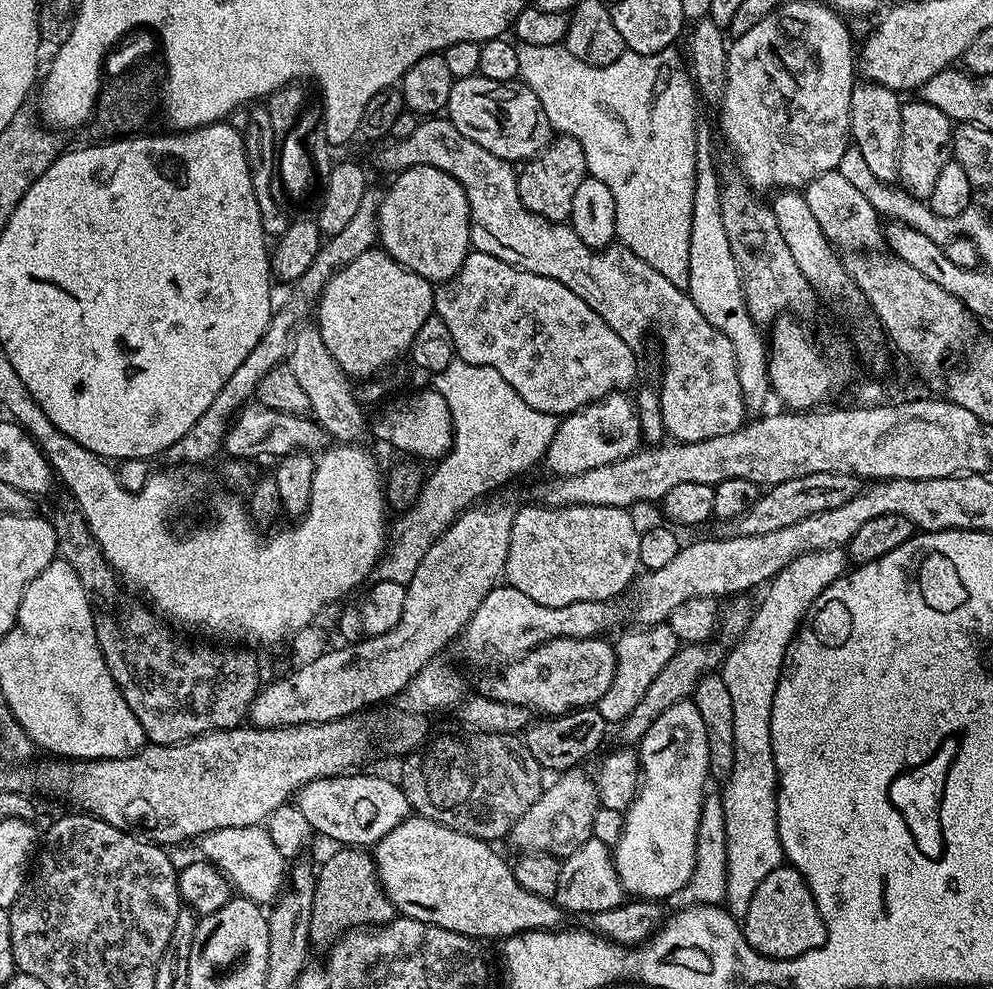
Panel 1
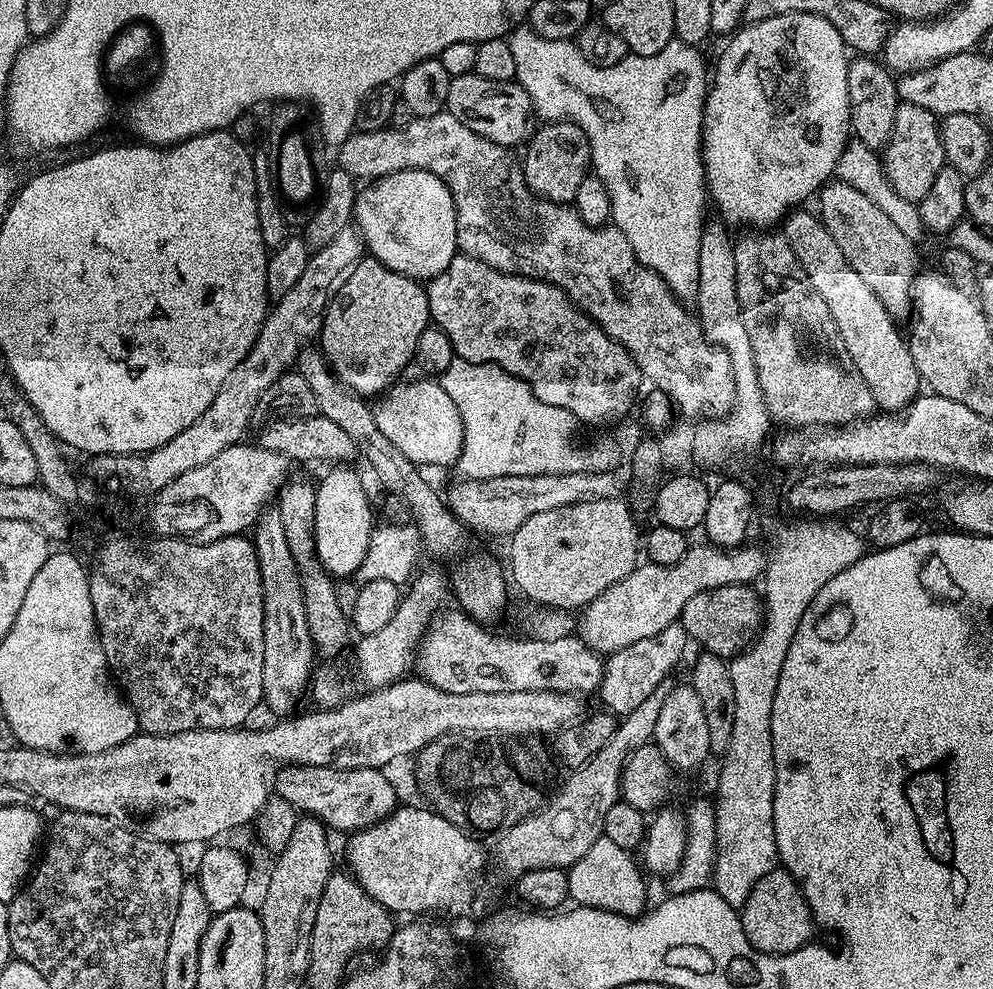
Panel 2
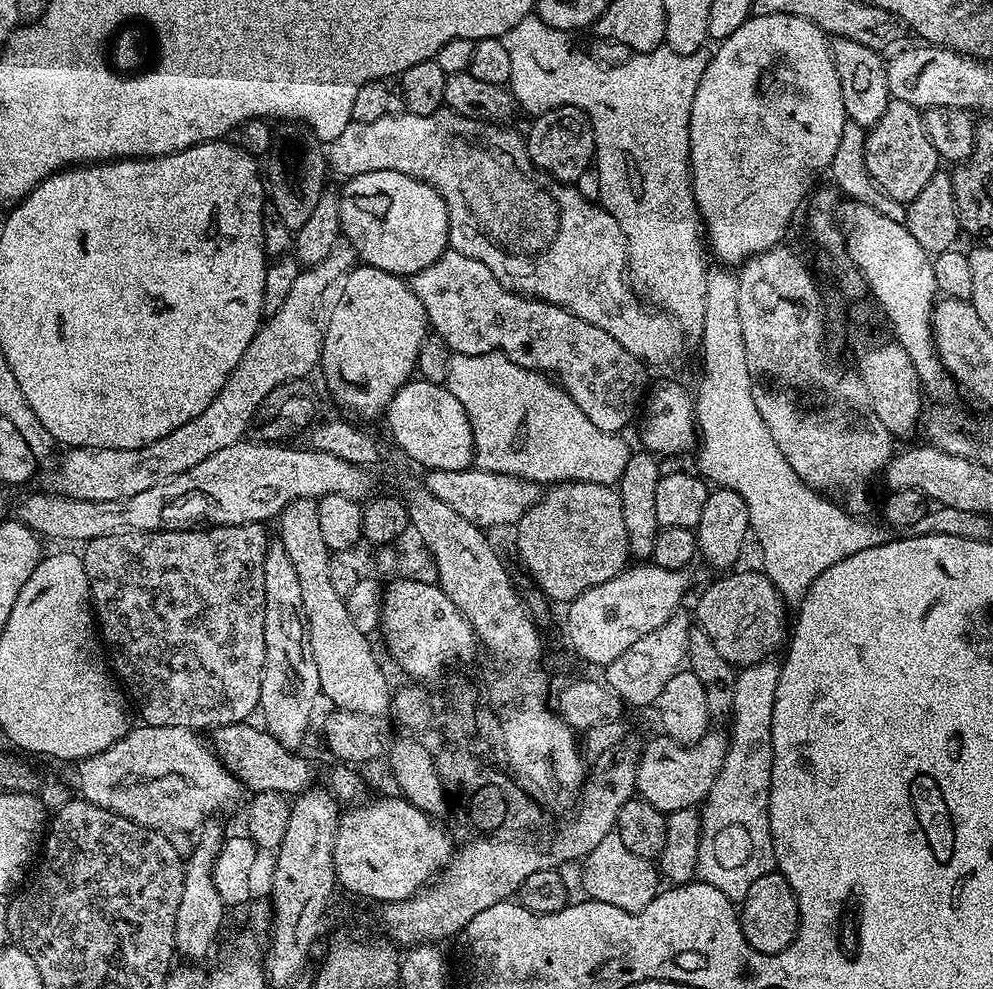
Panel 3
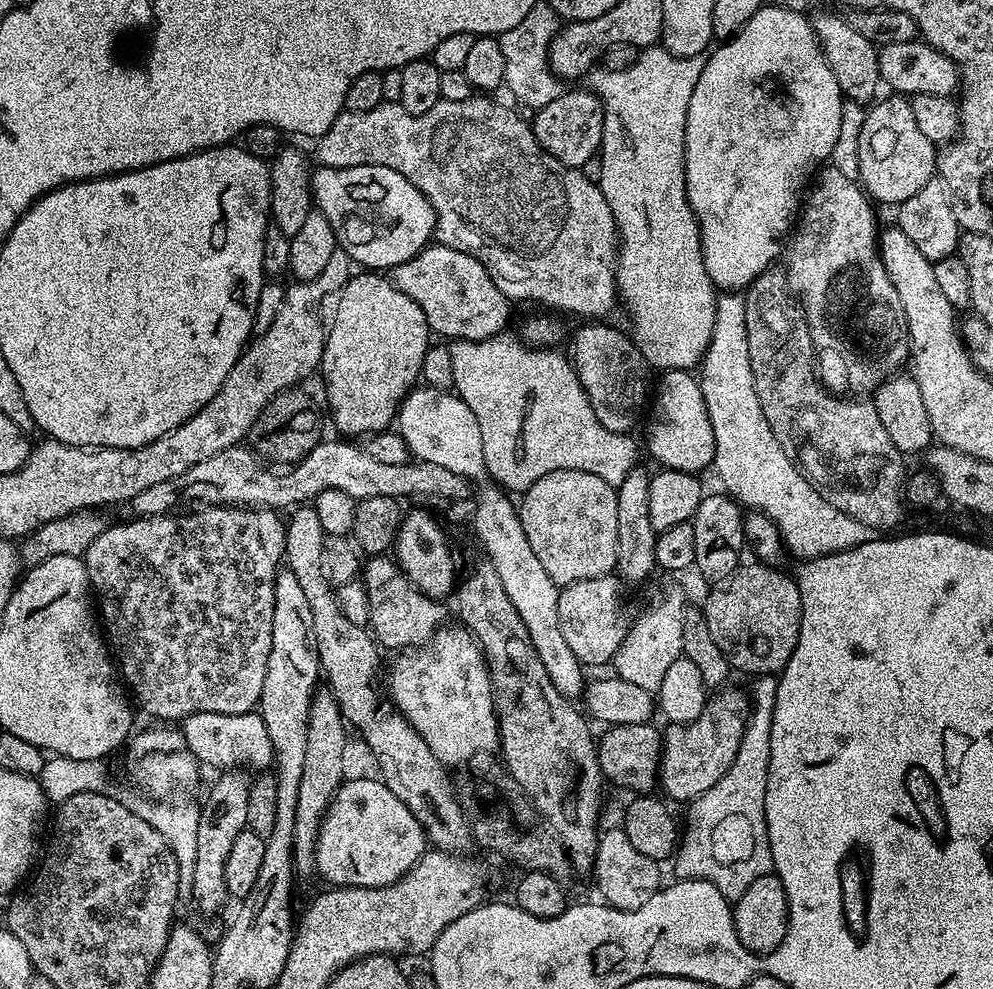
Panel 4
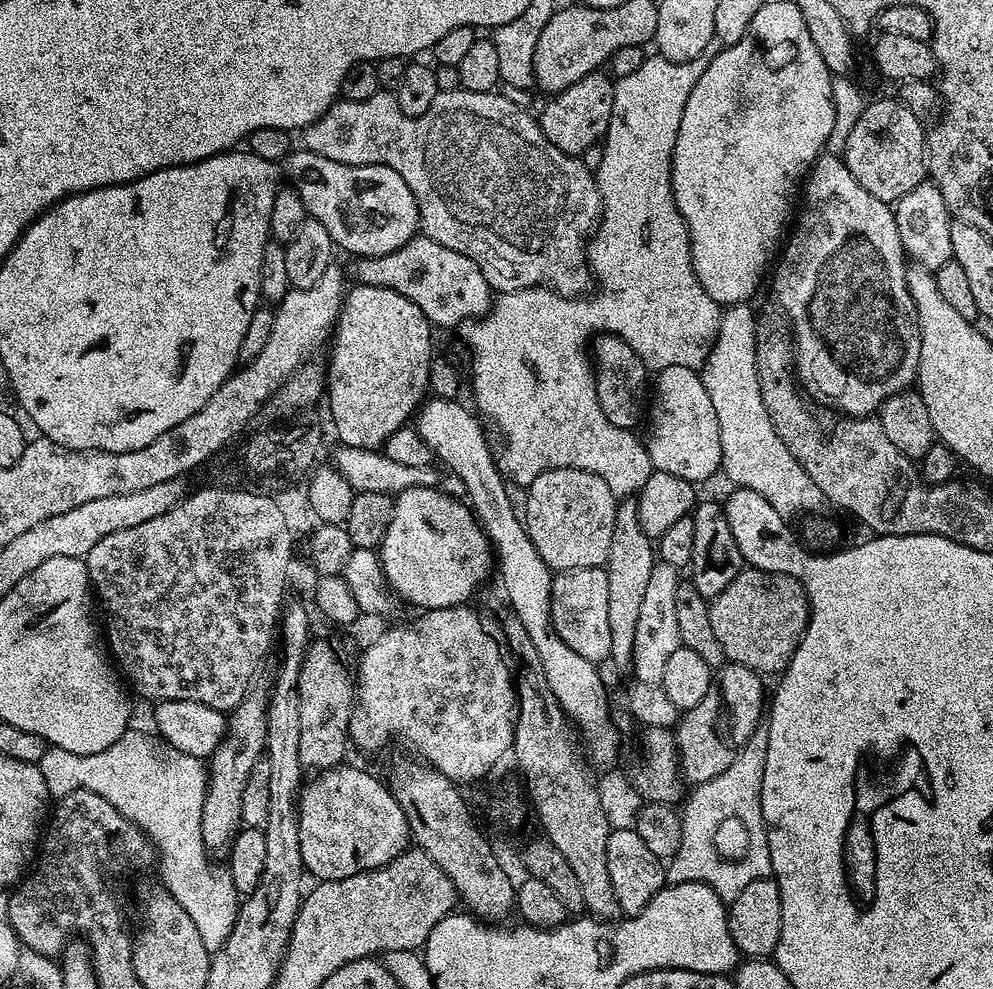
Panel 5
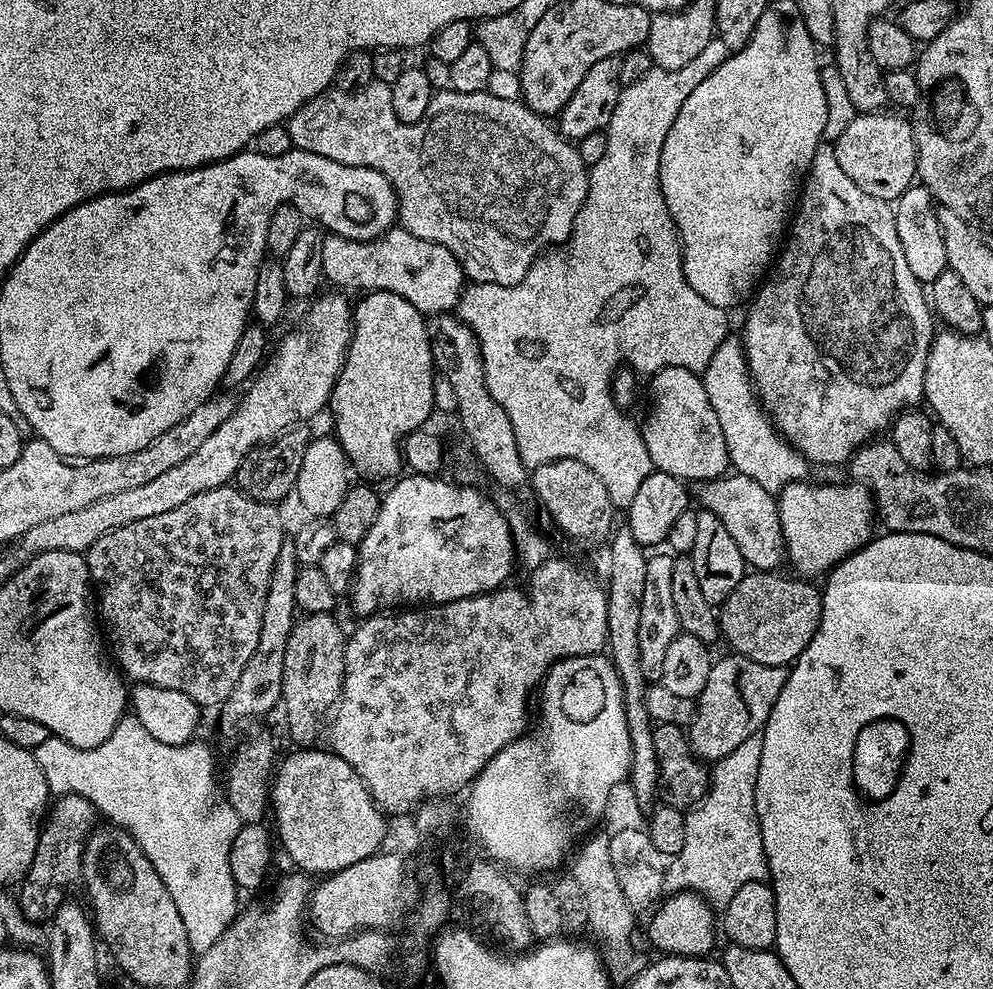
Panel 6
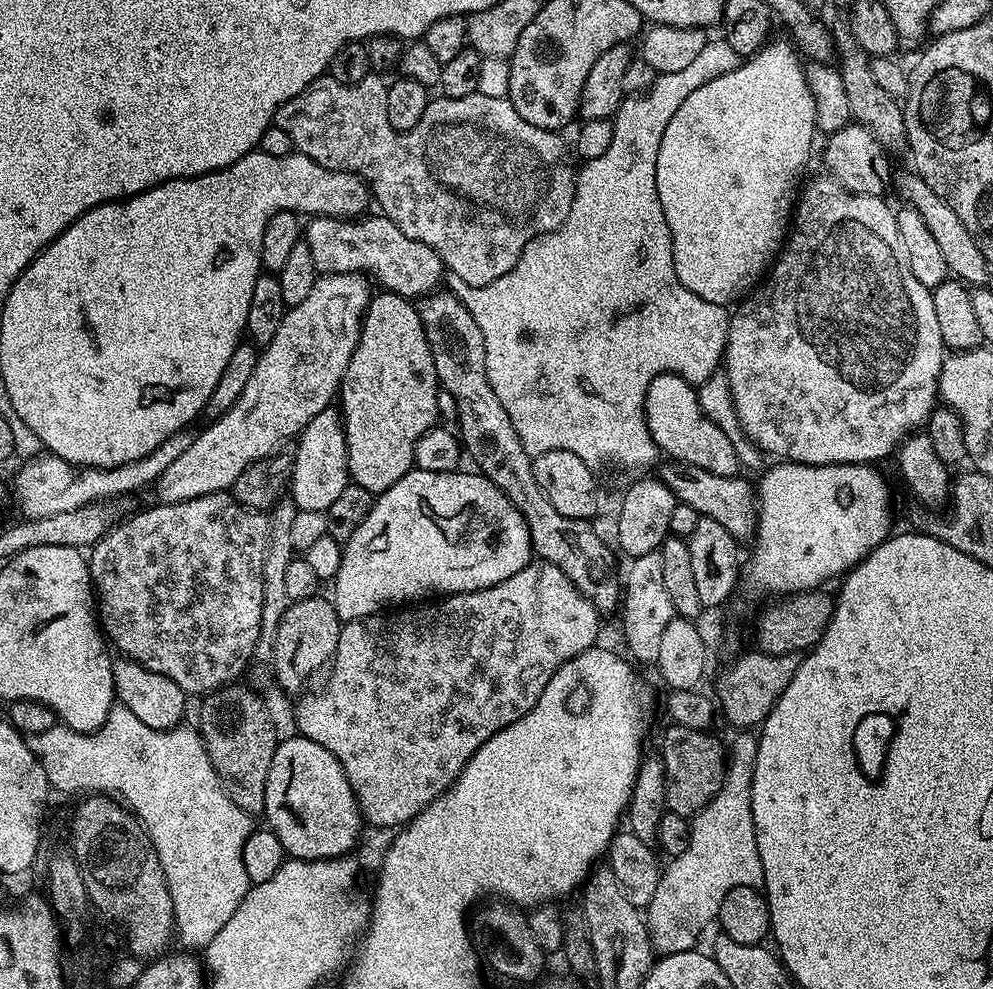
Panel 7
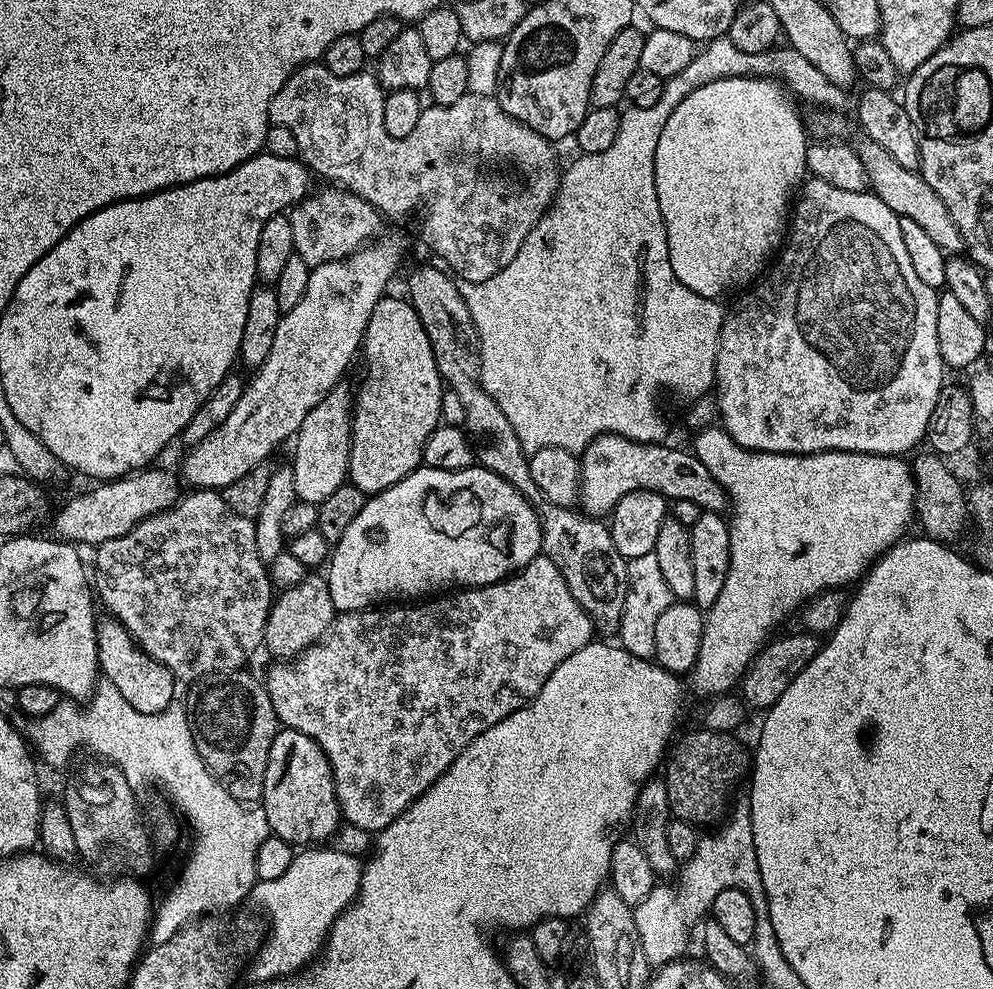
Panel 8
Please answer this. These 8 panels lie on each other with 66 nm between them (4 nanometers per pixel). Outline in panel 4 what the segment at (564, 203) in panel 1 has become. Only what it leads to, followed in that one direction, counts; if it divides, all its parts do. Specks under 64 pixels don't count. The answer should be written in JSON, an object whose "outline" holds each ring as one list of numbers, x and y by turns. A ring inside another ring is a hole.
{"outline":[[576,88,573,92,561,91,554,102,538,109,535,113,536,121,533,119,530,124,532,133,545,152,558,162,579,169,583,169,590,158,598,155,604,133,604,106,595,92,584,88]]}

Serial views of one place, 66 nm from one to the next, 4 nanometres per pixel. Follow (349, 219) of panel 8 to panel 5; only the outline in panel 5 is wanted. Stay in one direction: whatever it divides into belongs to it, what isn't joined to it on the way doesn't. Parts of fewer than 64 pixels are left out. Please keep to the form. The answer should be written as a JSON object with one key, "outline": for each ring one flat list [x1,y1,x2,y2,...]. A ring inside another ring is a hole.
{"outline":[[423,234,413,236,398,252,366,256,355,263,355,279,359,283,382,286,386,290,394,290,394,294,402,294,402,298,410,298,410,302,422,310,428,323,437,329,452,328,455,324,460,326,482,318,492,307,494,293,475,262,466,258,466,254,458,254,458,250,450,250,450,246,442,246]]}

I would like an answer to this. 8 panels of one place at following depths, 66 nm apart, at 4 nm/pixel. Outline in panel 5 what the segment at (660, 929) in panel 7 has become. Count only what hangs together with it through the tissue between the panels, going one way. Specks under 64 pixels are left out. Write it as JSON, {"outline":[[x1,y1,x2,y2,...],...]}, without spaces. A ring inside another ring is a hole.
{"outline":[[761,726,750,734,738,758,718,778,695,785,682,804,682,846,666,868,668,884,694,884,713,888,724,902,730,902,750,882,772,876,770,846,762,818,762,774,766,774,768,729]]}

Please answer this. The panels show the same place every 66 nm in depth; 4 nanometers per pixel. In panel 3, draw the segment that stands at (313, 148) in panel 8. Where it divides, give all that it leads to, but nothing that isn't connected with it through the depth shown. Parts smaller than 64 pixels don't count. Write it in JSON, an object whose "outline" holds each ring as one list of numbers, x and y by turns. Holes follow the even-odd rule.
{"outline":[[448,107,440,108,434,114,419,116,404,112,400,116,386,115,377,118,374,122,358,122,353,120,338,134,338,138,327,141,326,164,329,169,332,168,340,175,340,178,366,174,374,170,394,170,398,174,406,174,415,180,426,182,446,202,446,214,448,215,448,248,458,254,466,254,466,258,478,258,502,286,506,286,511,292,519,292,521,296,530,296,534,300,544,300,547,304,557,304,559,308,565,308,570,314,582,318,582,322,590,322,590,326,598,326,598,330,606,330,610,338,618,338,634,358,643,360,645,365,668,364,671,360,676,360,680,356,680,351,684,348,685,329,679,320,671,312,663,310,653,311,651,307,634,291,631,283,626,279,628,270,628,243,626,234,622,234,622,226,618,226,615,218,606,211,599,203,587,200,578,189,571,183,563,180,556,180,547,172,540,171,536,163,530,158,528,145,525,137,516,132,511,132,508,128,499,128,501,126,496,122,489,122,487,119,476,119,472,116,464,116,461,113,453,112]]}

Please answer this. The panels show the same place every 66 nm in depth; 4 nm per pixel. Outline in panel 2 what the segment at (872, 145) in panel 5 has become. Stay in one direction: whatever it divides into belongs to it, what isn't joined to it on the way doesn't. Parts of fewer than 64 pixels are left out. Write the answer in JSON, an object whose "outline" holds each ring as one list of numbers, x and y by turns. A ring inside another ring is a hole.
{"outline":[[897,103,892,133,882,149,882,165,885,178,903,200,919,202,926,198,938,170,946,166,938,117,930,110,922,110,922,106]]}

